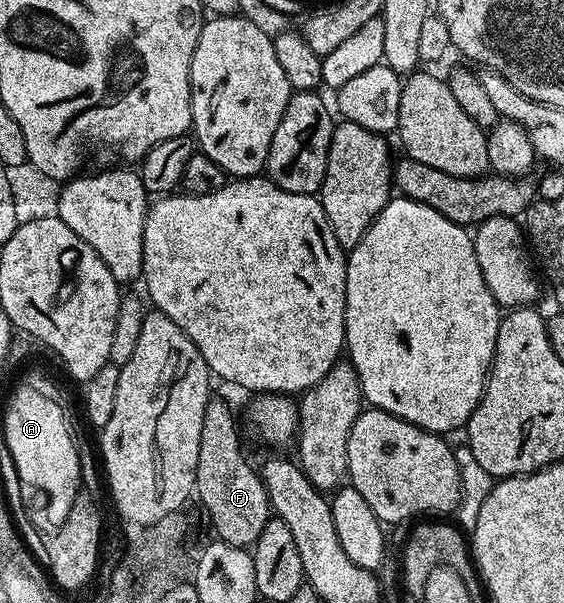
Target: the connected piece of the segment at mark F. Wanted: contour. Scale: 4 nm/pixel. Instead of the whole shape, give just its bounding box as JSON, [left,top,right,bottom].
[195,396,271,548]

